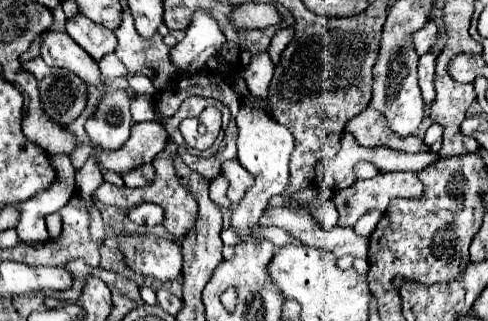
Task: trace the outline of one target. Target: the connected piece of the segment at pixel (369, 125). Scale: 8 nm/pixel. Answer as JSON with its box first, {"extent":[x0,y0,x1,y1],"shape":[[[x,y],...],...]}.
{"extent":[346,107,426,153],"shape":[[[368,107],[366,111],[352,117],[346,125],[346,131],[350,131],[356,137],[356,141],[366,147],[388,145],[388,147],[396,147],[402,151],[410,151],[410,153],[426,149],[424,141],[416,135],[408,135],[408,137],[394,135],[386,117],[382,117],[380,111],[376,111],[374,107]]]}

